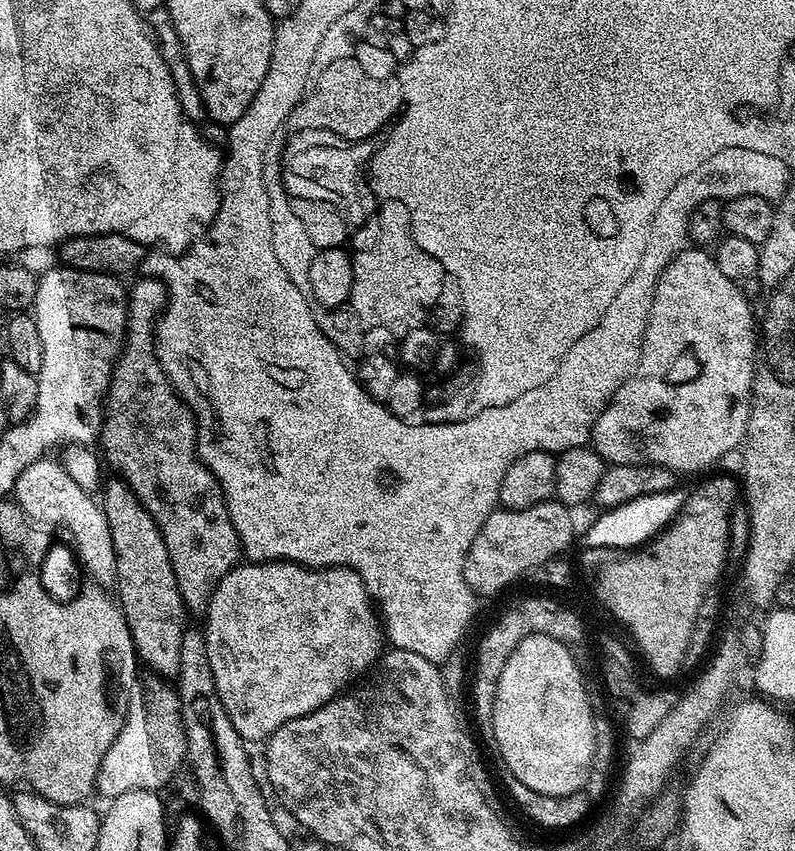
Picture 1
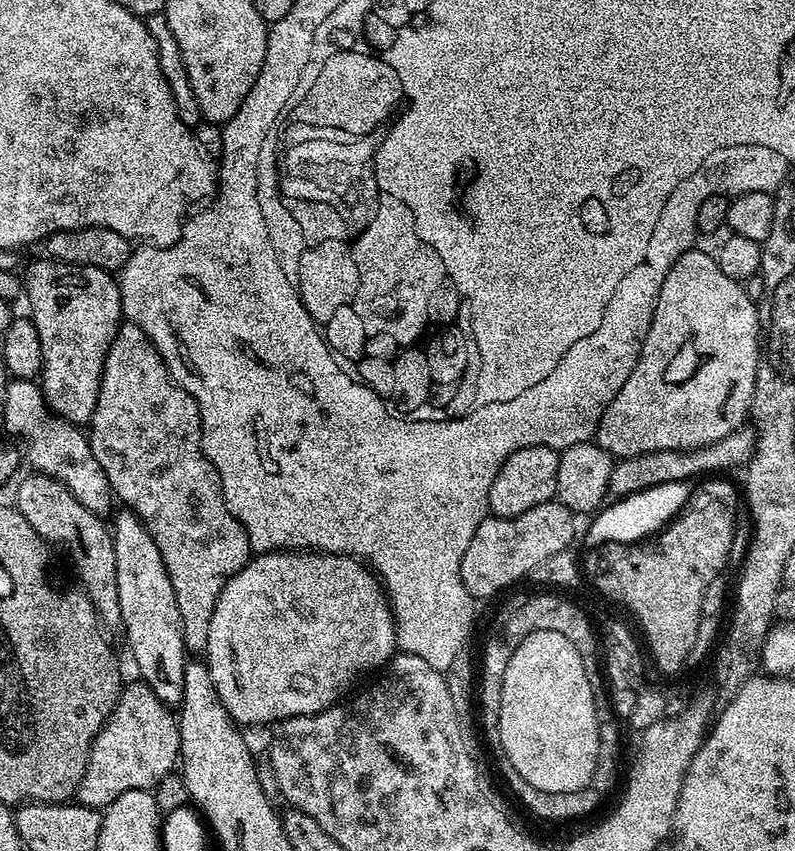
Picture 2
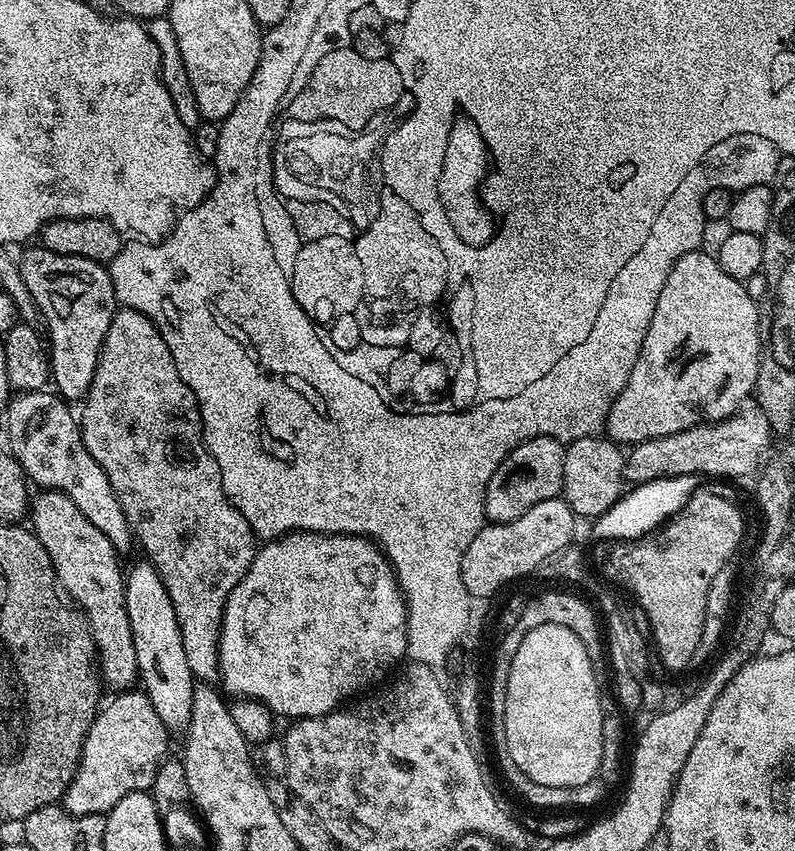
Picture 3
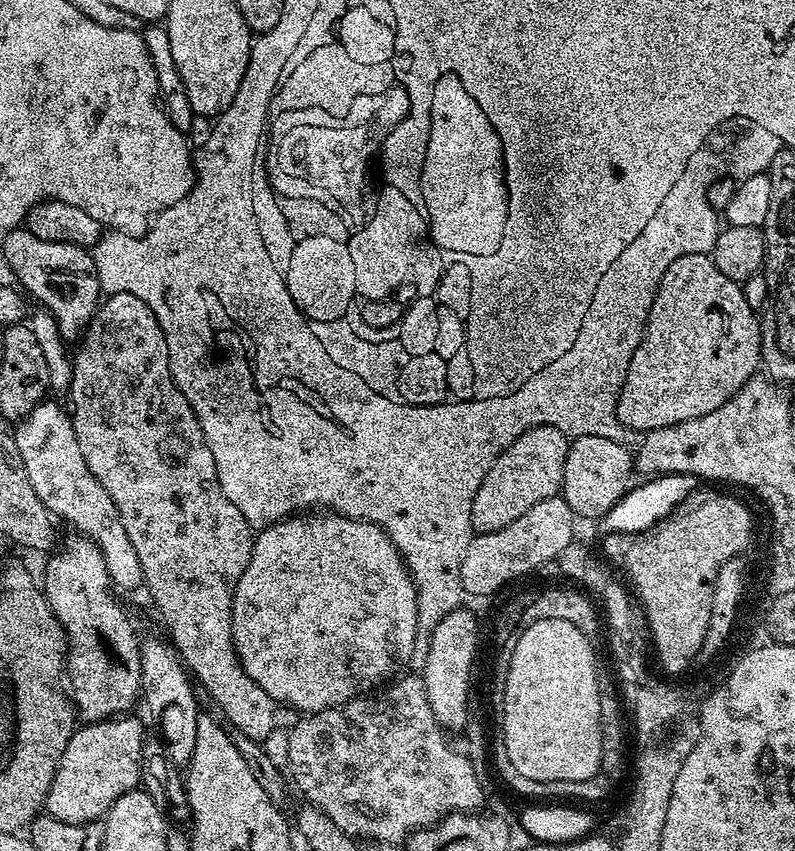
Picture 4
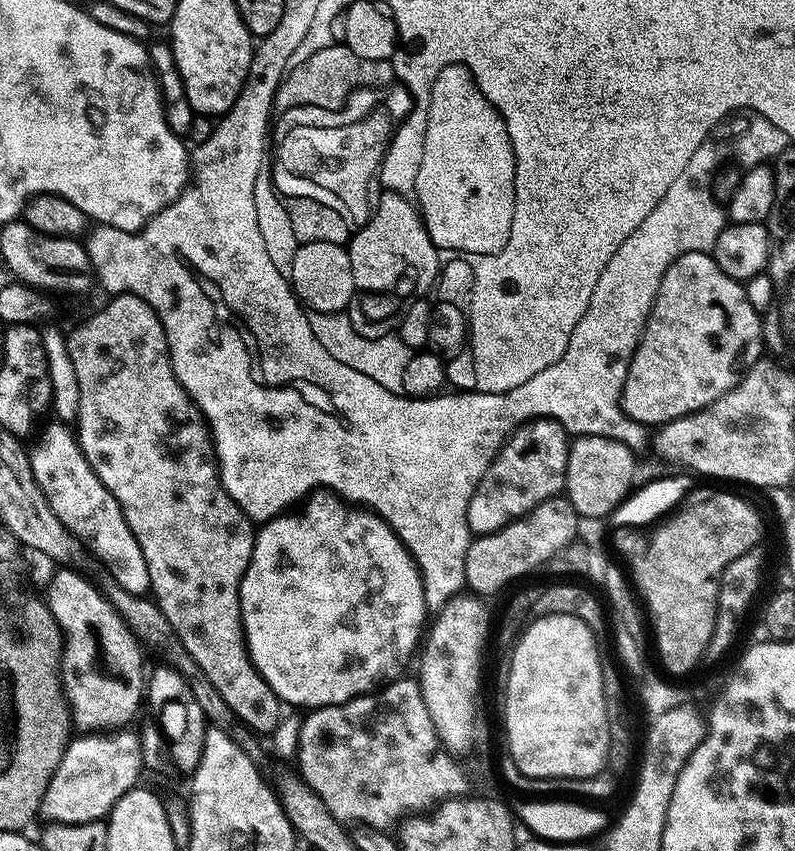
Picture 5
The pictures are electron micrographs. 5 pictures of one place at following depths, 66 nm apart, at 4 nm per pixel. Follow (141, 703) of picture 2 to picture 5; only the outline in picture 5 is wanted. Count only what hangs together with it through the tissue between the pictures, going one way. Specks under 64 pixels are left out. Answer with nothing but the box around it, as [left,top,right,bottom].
[39,730,144,824]

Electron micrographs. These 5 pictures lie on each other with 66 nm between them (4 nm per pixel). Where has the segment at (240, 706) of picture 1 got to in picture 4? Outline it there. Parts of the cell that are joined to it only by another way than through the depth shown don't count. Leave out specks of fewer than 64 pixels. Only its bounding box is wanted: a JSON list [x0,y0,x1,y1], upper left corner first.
[232,510,420,714]

